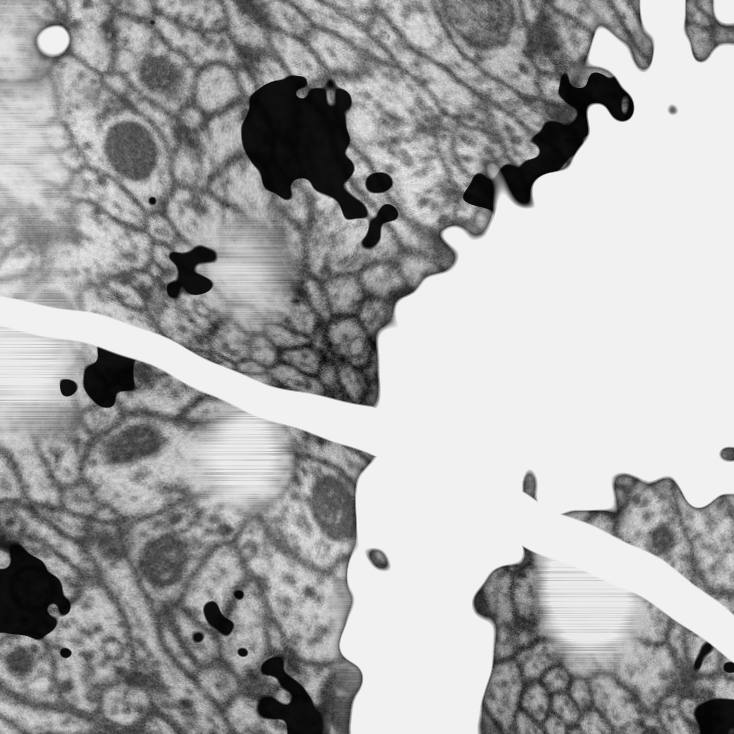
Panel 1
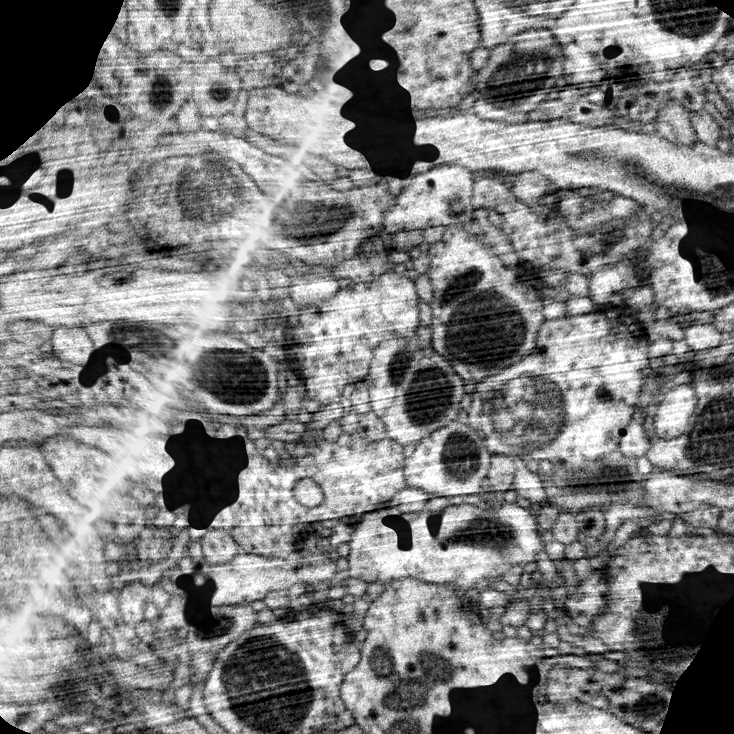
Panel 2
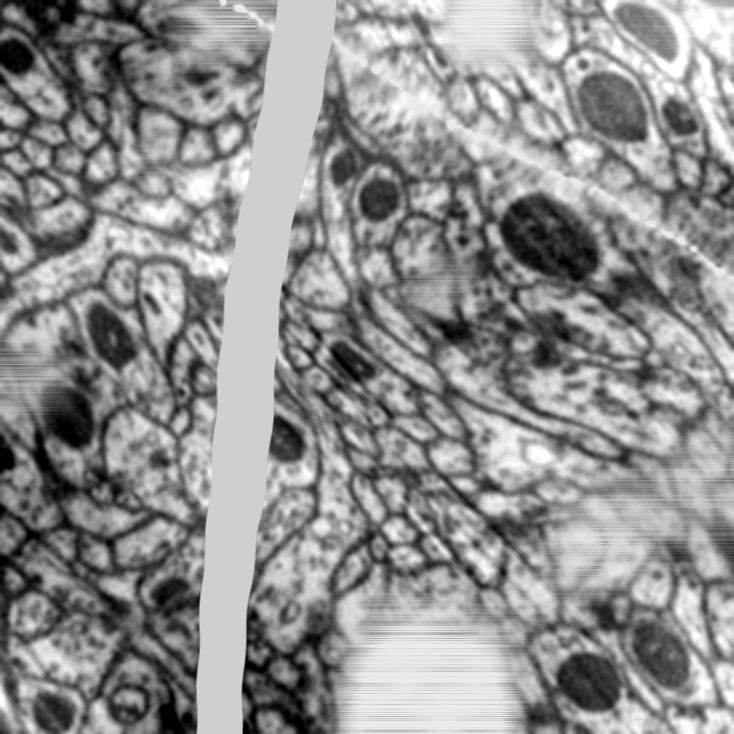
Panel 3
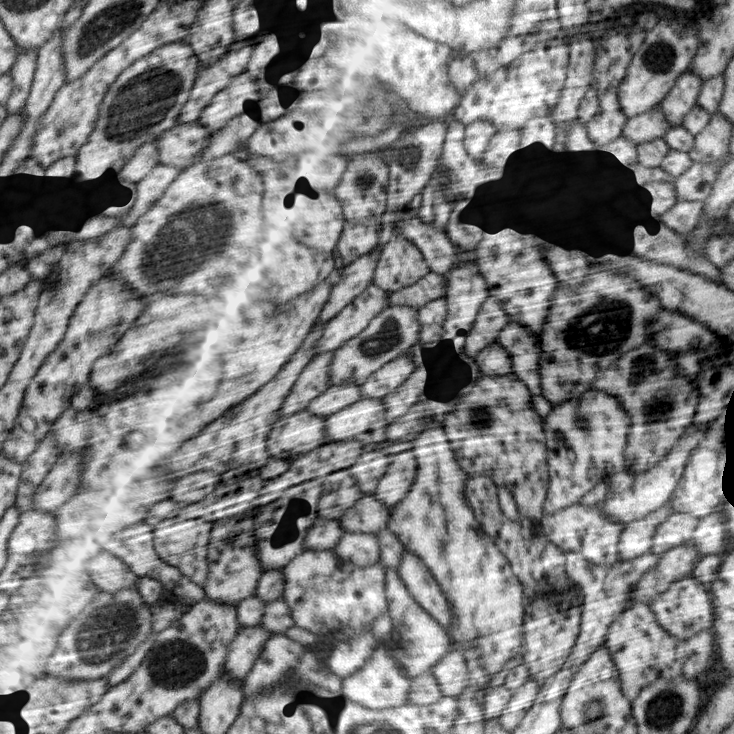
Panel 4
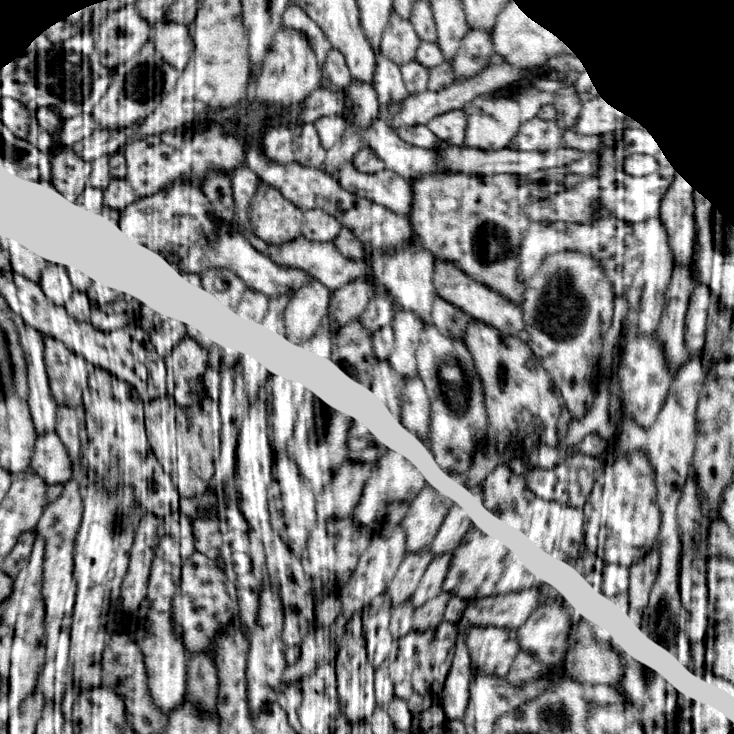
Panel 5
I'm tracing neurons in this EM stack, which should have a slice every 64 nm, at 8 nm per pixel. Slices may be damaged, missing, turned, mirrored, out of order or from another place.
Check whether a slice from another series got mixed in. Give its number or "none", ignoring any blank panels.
2

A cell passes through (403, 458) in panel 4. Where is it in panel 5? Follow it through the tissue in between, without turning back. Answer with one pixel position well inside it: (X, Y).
(458, 521)

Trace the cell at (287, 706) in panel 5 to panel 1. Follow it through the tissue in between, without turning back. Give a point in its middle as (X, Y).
(248, 189)

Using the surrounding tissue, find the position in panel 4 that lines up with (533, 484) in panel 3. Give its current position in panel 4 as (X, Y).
(210, 481)

